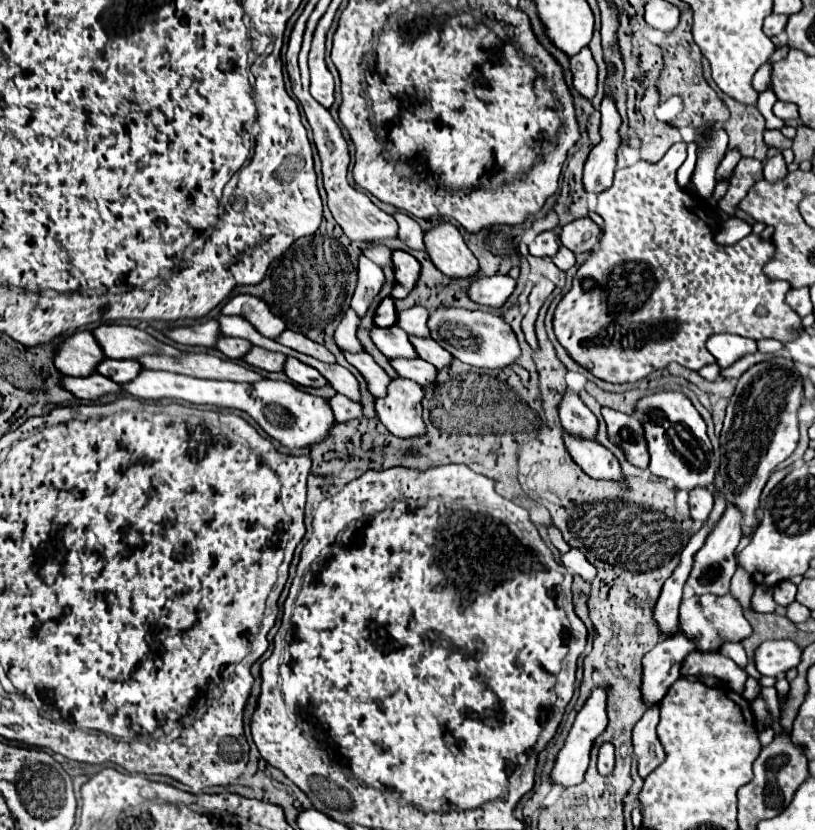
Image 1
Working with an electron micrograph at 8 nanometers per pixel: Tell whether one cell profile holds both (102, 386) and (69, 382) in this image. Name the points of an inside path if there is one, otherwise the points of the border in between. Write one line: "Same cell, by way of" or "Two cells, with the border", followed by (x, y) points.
Same cell, by way of (101, 388)

